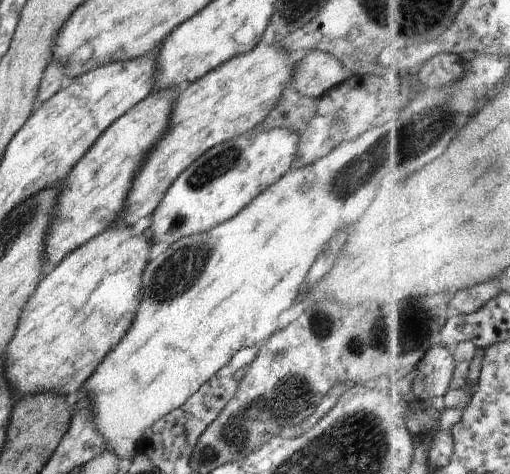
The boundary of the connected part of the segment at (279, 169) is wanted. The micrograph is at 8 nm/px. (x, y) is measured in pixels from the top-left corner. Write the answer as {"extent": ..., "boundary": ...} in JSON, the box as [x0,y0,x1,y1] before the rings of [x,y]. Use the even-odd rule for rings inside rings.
{"extent":[147,128,299,244],"boundary":[[[275,128],[271,131],[252,130],[235,136],[227,141],[213,146],[195,160],[164,193],[159,205],[152,213],[152,223],[147,231],[153,244],[176,242],[181,238],[208,232],[214,226],[234,218],[244,210],[254,198],[264,192],[271,184],[282,178],[294,165],[299,133],[288,129]]]}

